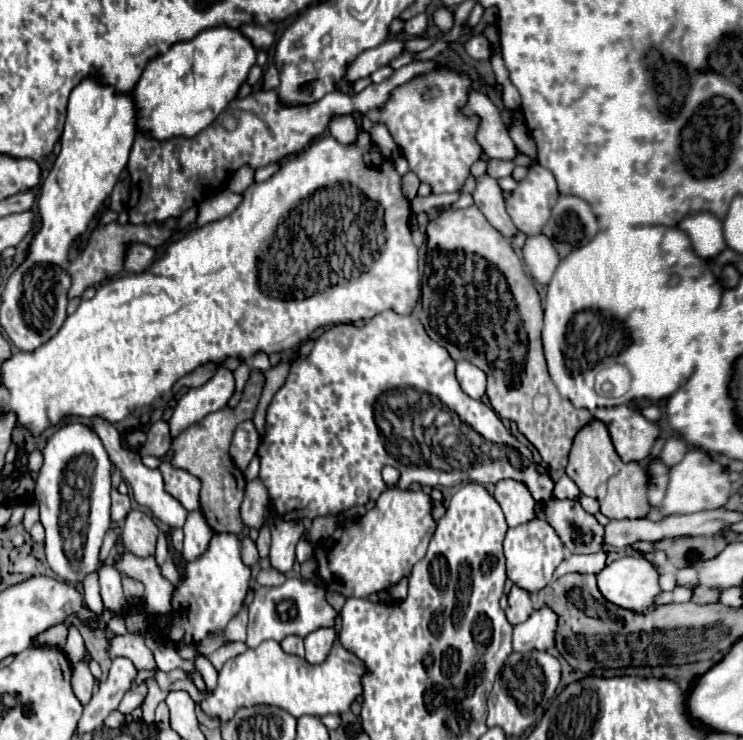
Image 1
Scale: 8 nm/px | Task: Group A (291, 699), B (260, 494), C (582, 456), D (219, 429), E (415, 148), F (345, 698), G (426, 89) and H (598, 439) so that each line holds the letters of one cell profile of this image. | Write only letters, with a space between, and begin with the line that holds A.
A F
B
C H
D
E G

